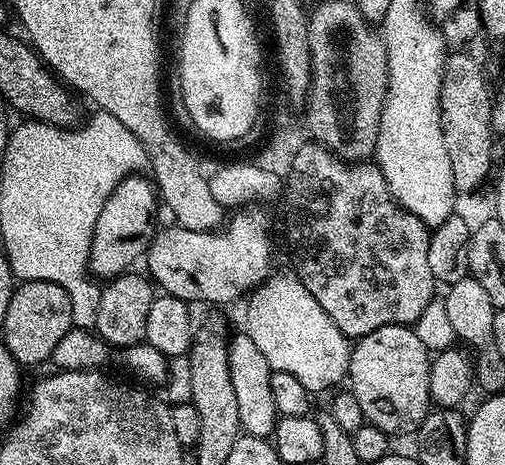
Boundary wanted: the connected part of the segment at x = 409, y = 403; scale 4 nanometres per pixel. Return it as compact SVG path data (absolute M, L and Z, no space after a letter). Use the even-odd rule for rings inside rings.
M410 325L381 327L358 338L351 350L349 391L357 395L364 418L388 435L414 434L433 405L429 395L431 358Z

